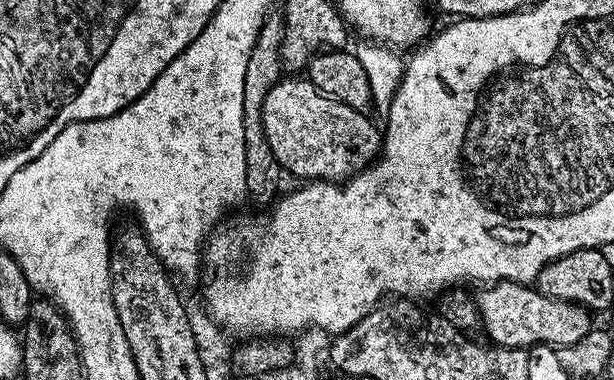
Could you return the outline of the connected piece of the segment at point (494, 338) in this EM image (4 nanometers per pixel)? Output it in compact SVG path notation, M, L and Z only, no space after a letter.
M497 282L477 294L482 329L496 346L530 348L539 343L554 348L572 346L593 329L592 311L572 302L553 300L522 282Z

